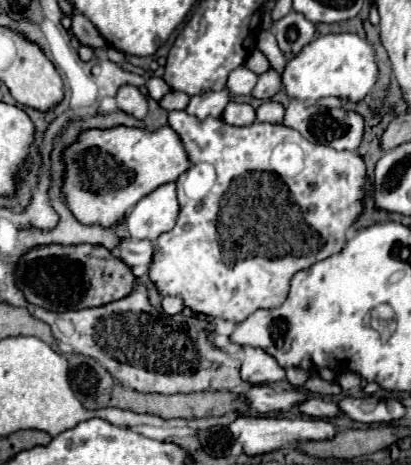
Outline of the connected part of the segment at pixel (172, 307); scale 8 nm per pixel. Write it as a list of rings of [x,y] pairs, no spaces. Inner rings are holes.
[[[167,295],[167,297],[163,297],[163,311],[167,313],[167,315],[177,315],[177,313],[181,313],[183,311],[183,299],[179,299],[177,295]]]

